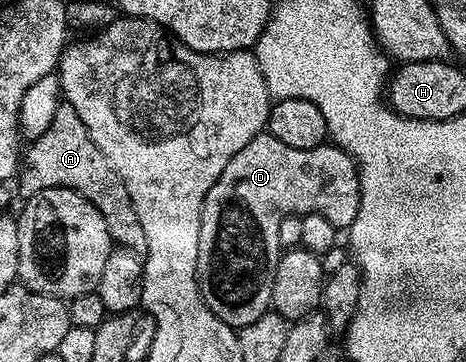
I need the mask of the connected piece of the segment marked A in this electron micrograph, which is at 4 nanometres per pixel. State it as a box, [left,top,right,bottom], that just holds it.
[16,105,148,256]

